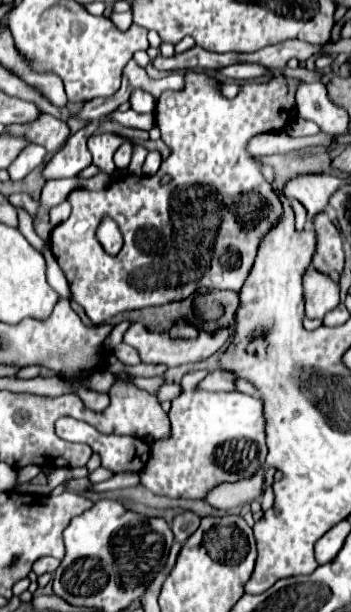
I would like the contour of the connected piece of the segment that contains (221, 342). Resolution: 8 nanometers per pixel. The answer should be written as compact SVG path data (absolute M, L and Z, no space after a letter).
M132 323L130 329L124 333L124 343L132 345L132 347L136 347L140 351L142 363L165 364L168 367L208 359L210 355L218 353L228 343L228 339L230 339L230 331L218 331L216 335L208 335L208 333L200 331L196 341L172 341L168 333L156 333L142 329L142 323Z

